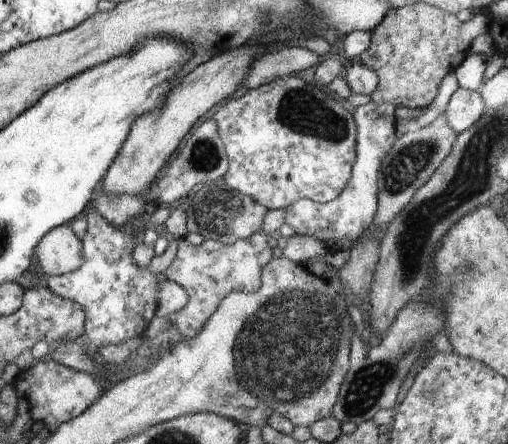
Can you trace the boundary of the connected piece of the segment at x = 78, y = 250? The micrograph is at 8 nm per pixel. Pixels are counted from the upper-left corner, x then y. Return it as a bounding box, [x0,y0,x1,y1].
[35,224,83,276]

